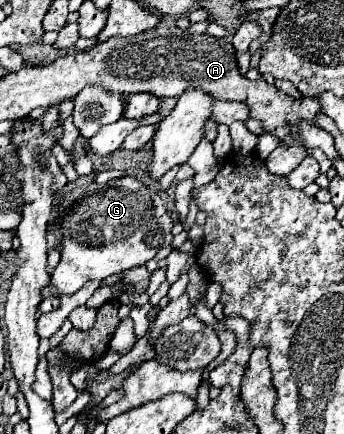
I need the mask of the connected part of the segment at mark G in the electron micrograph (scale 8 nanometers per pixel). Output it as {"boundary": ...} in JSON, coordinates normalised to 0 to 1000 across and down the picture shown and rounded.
{"boundary":[[[355,408],[326,422],[291,426],[291,422],[262,422],[244,440],[238,454],[209,463],[192,477],[192,500],[180,505],[180,537],[186,537],[186,569],[180,569],[180,597],[157,629],[145,634],[145,657],[128,661],[122,684],[174,684],[174,680],[209,680],[221,675],[244,652],[256,647],[297,647],[320,634],[355,629],[366,620],[413,615],[436,597],[453,592],[459,574],[477,565],[500,565],[500,523],[512,514],[512,500],[494,491],[483,477],[477,459],[465,454],[465,440],[442,422],[419,422],[395,408]]]}

